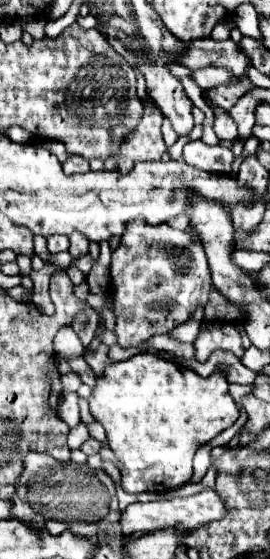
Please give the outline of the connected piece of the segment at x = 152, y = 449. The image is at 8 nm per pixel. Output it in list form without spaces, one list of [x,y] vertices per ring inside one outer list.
[[[134,355],[128,361],[110,363],[104,369],[104,375],[98,377],[90,397],[90,415],[104,425],[108,445],[118,455],[116,467],[122,473],[122,489],[128,493],[160,493],[188,483],[196,449],[212,441],[226,427],[234,425],[240,413],[228,393],[228,381],[224,375],[214,373],[204,379],[192,369],[158,355]]]

